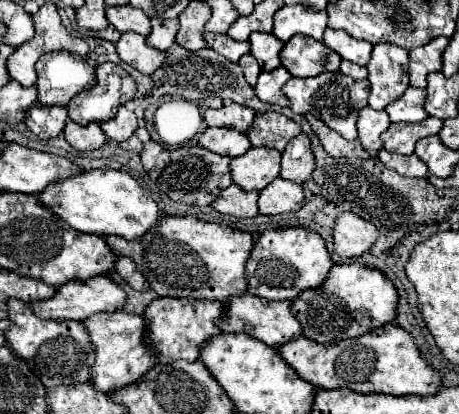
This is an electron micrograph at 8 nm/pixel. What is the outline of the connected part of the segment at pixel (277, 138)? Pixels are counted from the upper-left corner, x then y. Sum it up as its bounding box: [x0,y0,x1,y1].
[247,111,301,151]

